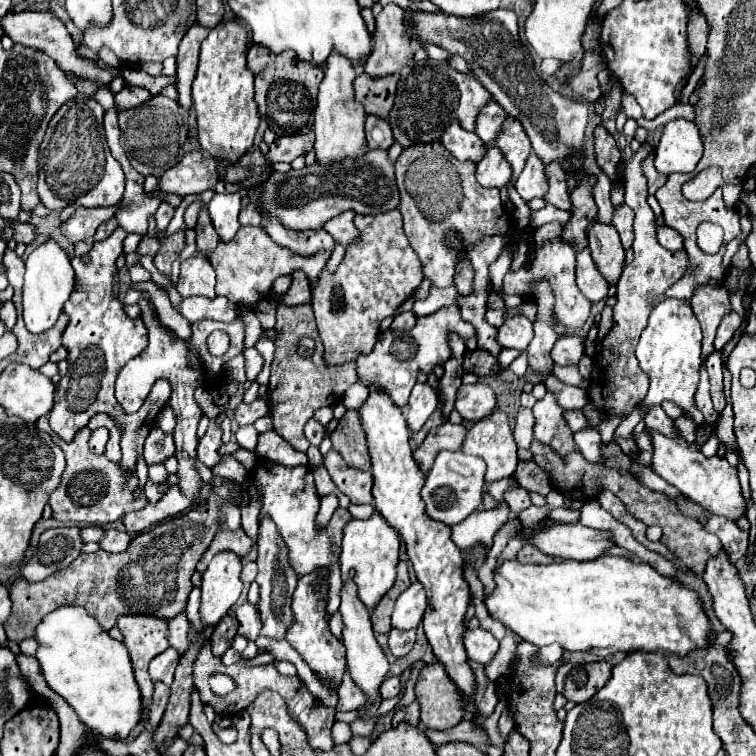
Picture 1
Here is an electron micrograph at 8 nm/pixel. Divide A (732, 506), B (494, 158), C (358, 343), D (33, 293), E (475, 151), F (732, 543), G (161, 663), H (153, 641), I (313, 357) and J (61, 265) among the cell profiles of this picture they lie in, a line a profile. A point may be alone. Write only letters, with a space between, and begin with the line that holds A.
A
B
C
D J
E
F
G
H
I

